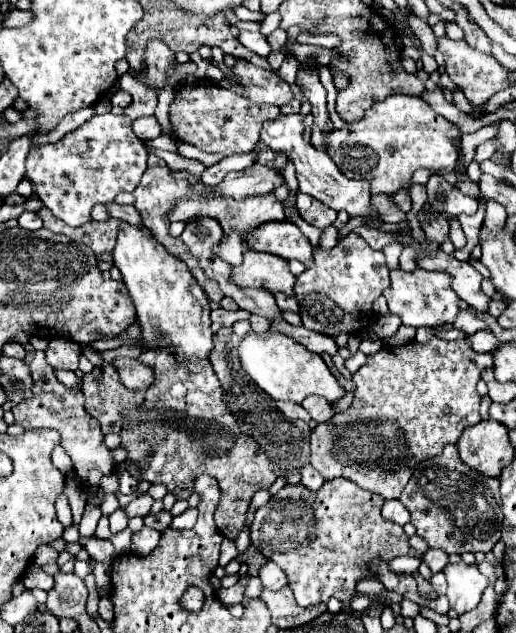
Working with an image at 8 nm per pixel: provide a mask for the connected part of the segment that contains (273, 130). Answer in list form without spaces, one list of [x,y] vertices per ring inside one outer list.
[[[279,116],[277,120],[267,120],[261,128],[261,142],[265,142],[271,150],[281,152],[295,164],[299,192],[309,194],[321,200],[325,206],[333,210],[345,210],[349,216],[367,216],[369,214],[369,184],[365,180],[349,180],[343,172],[333,166],[329,160],[325,166],[323,152],[317,152],[305,138],[303,138],[303,116]]]

